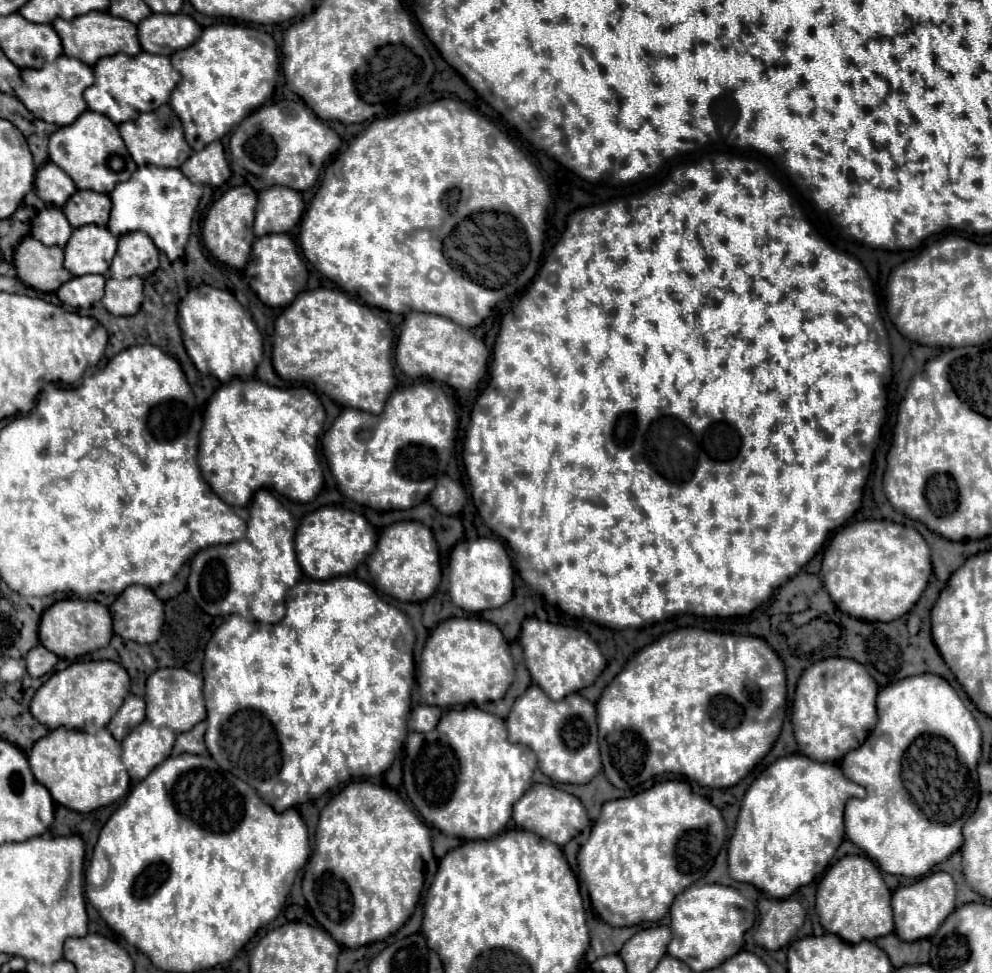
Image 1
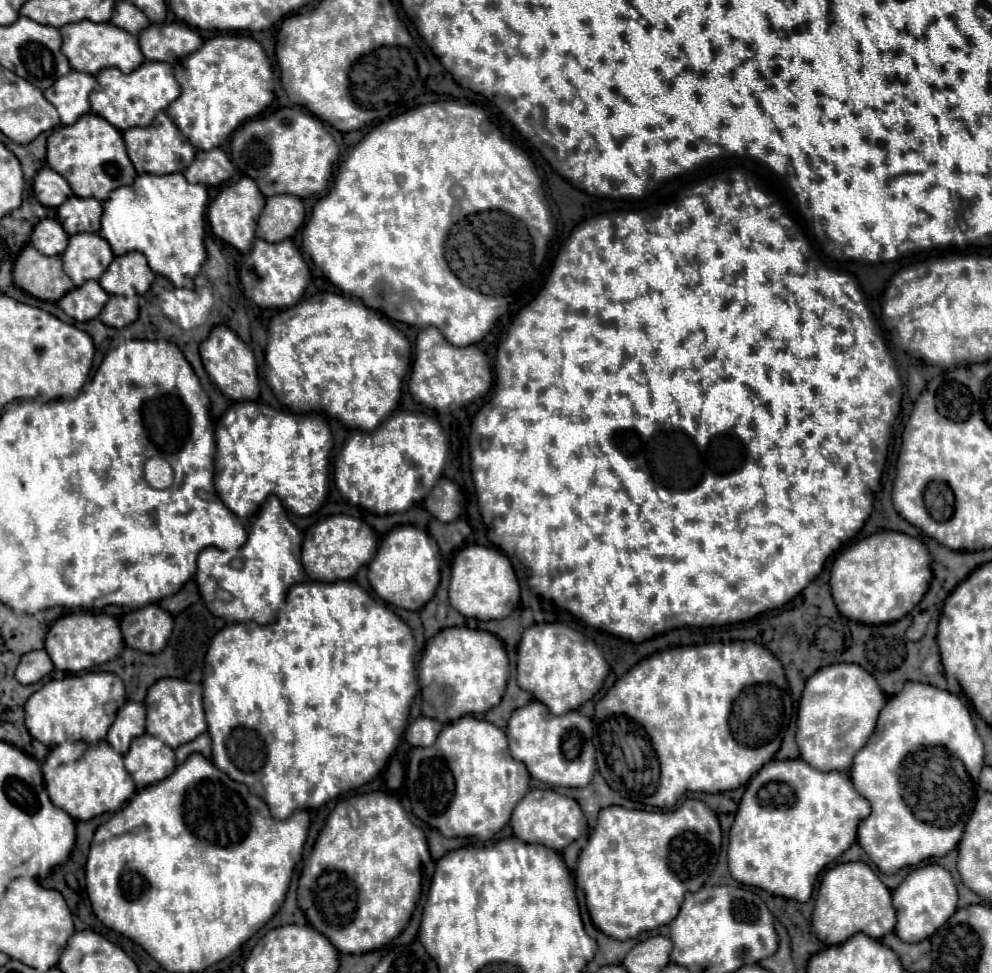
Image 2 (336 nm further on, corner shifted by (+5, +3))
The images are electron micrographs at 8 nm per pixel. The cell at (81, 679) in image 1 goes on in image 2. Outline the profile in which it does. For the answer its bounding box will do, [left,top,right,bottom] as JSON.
[26,671,126,747]

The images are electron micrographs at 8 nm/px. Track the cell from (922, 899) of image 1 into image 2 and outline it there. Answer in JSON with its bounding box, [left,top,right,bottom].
[892,865,958,943]

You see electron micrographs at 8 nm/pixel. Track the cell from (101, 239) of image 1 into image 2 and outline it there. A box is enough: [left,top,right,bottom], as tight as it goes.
[62,233,114,287]

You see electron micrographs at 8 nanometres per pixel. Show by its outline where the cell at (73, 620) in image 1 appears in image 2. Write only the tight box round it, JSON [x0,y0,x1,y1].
[46,613,124,673]

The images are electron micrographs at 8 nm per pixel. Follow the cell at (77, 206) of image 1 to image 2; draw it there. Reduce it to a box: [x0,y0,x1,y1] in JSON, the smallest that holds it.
[58,195,102,235]

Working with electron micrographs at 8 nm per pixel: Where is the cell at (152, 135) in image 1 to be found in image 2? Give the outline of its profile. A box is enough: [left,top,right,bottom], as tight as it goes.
[122,111,196,175]

